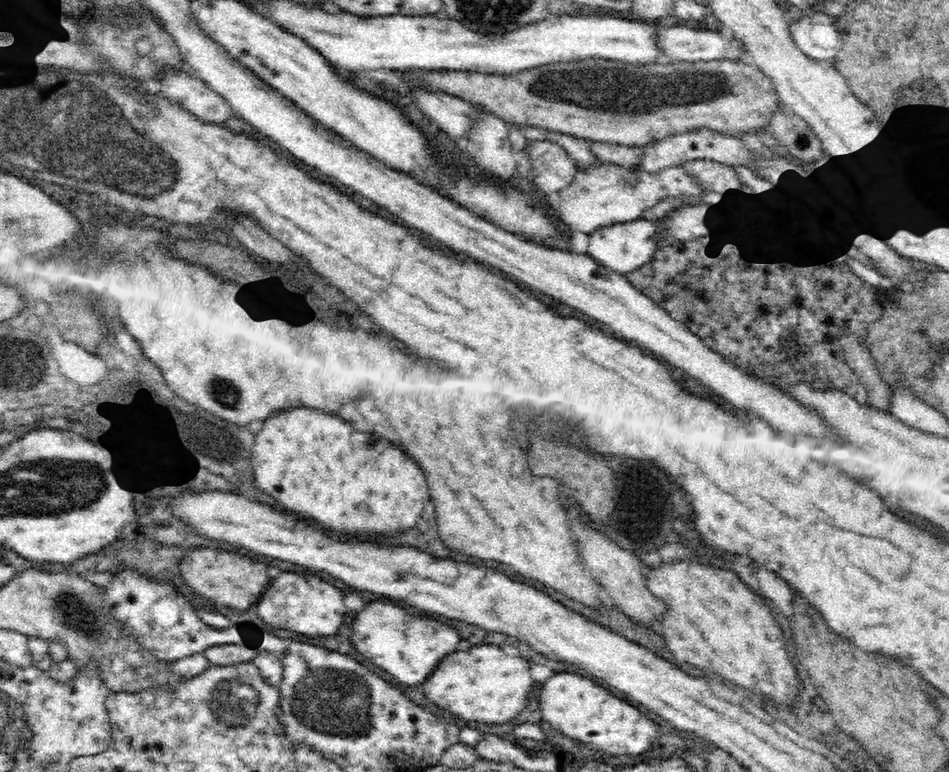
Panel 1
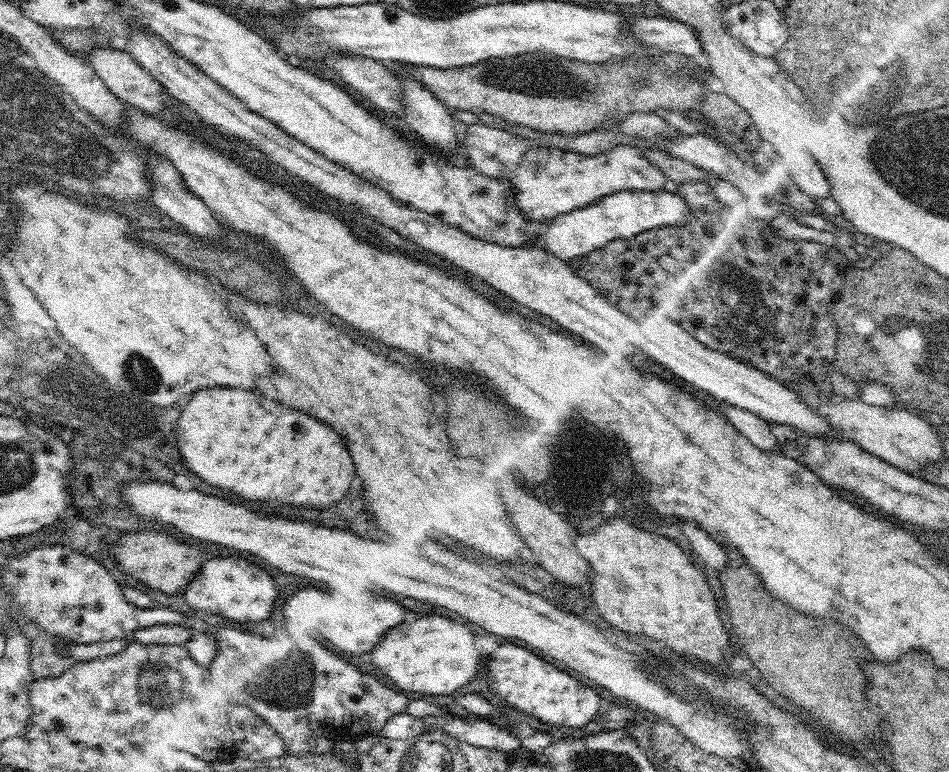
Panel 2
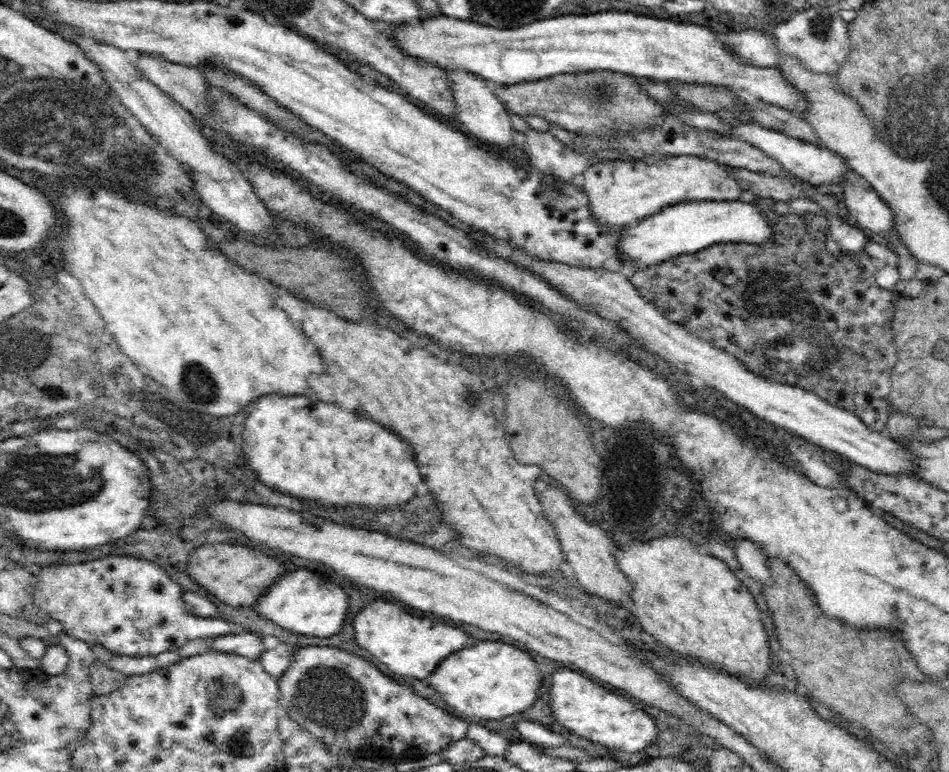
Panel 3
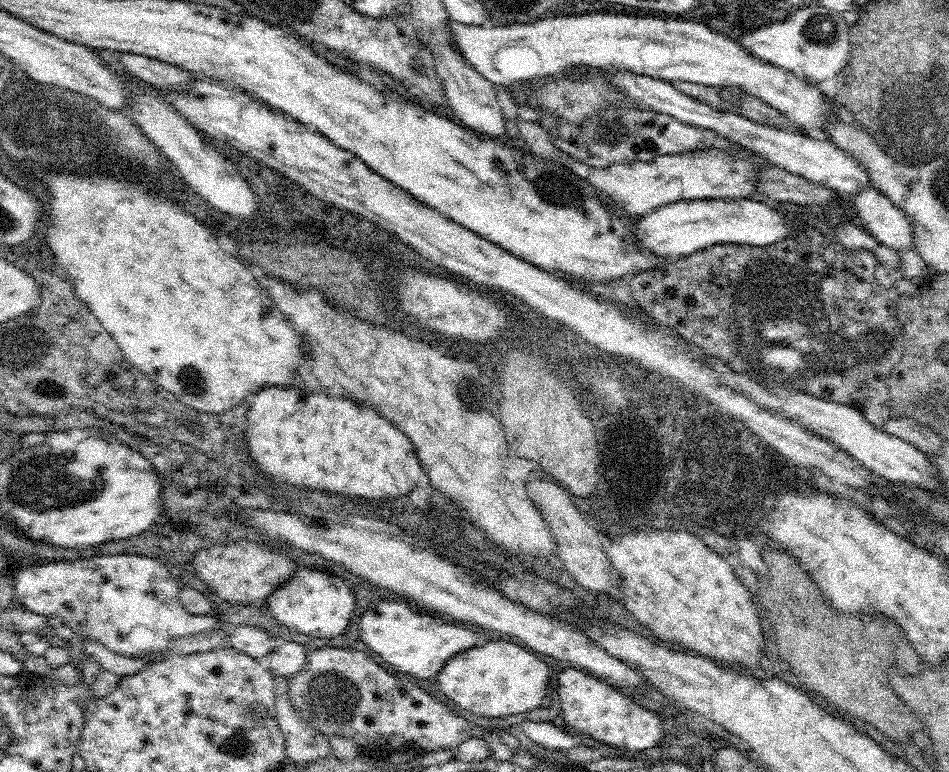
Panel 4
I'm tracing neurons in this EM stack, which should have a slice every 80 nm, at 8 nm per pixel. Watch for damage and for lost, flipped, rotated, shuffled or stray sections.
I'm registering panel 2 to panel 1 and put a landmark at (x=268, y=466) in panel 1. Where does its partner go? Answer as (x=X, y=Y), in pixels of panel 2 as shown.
(x=193, y=451)

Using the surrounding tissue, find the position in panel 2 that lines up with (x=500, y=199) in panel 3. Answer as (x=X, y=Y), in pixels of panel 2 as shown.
(x=435, y=186)

